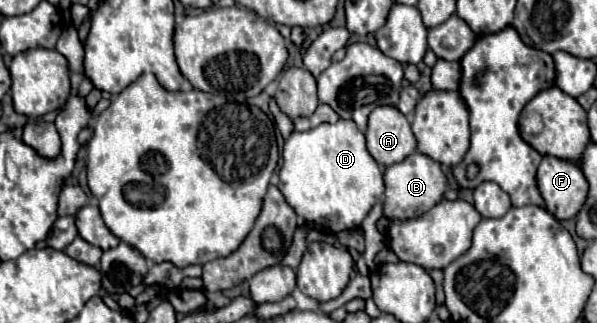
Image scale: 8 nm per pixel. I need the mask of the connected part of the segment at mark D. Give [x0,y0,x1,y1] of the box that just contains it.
[278,119,384,233]

